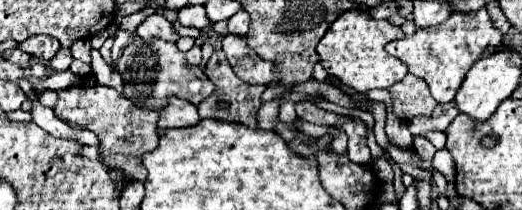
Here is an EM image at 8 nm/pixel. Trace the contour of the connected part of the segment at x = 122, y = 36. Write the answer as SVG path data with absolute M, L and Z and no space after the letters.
M118 29L116 33L116 38L111 50L111 55L113 59L112 65L115 66L119 59L120 52L122 51L123 47L130 43L129 39L132 33L126 31L124 29Z

